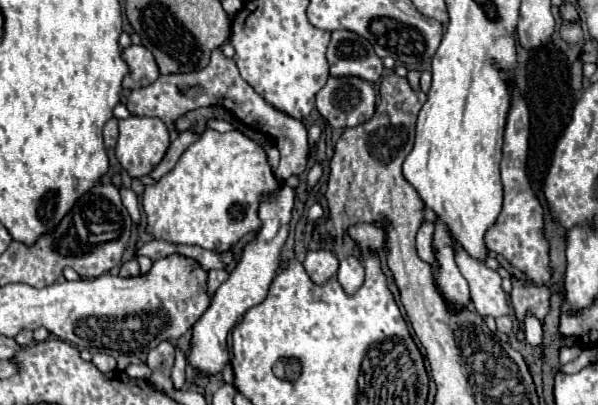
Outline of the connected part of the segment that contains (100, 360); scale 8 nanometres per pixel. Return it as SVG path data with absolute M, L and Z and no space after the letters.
M104 351L94 354L91 363L93 363L99 371L113 371L113 369L117 367L117 361L113 359L113 356Z

